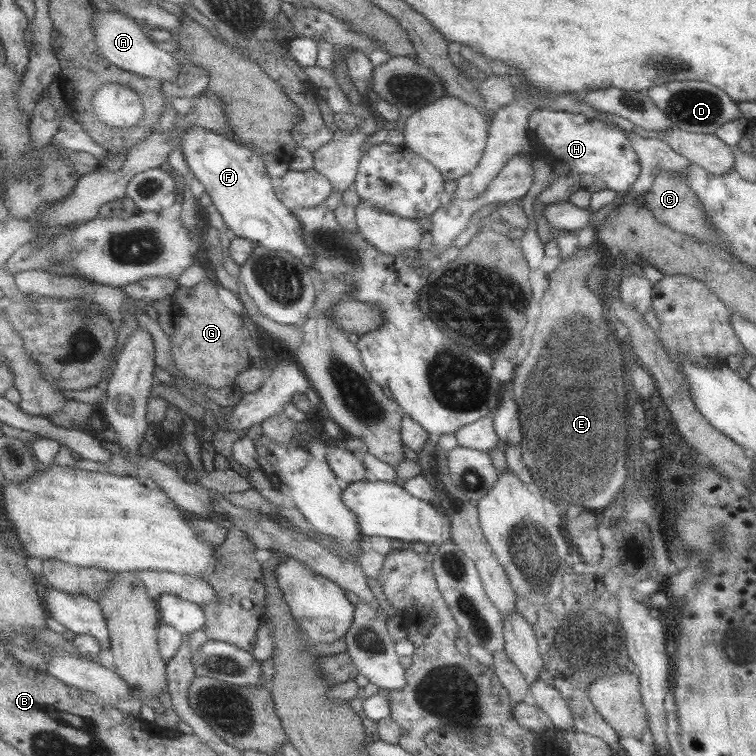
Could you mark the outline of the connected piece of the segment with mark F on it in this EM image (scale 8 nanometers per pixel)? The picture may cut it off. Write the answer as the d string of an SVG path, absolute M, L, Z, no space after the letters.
M201 125L189 127L186 133L180 136L180 144L182 144L181 150L189 170L205 186L206 193L220 212L227 228L231 230L232 236L252 240L257 245L266 246L276 251L292 252L298 259L304 260L309 268L312 268L315 255L302 237L302 224L298 222L293 211L279 200L277 193L283 195L283 191L276 188L277 181L269 176L259 151L253 146L239 141L235 142L232 138Z

